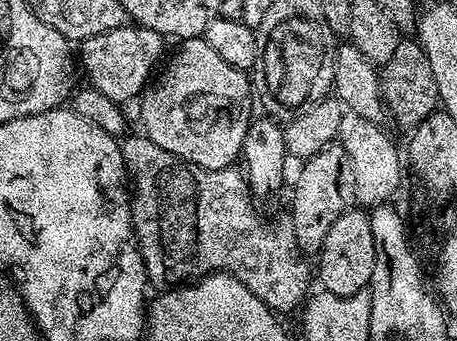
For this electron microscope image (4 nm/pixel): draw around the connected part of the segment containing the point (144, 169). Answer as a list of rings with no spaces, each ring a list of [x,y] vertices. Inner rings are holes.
[[[126,134],[120,144],[125,173],[131,184],[137,248],[141,250],[145,273],[152,286],[154,283],[157,289],[172,289],[188,285],[214,271],[225,271],[243,281],[243,285],[247,285],[247,289],[251,289],[251,293],[255,293],[255,297],[259,297],[259,301],[263,301],[263,305],[275,313],[296,312],[304,304],[311,291],[310,264],[308,267],[304,263],[306,260],[299,254],[288,234],[276,235],[261,220],[261,215],[253,204],[255,196],[249,190],[249,180],[236,166],[203,169],[159,149],[159,145],[152,143],[144,134]]]

